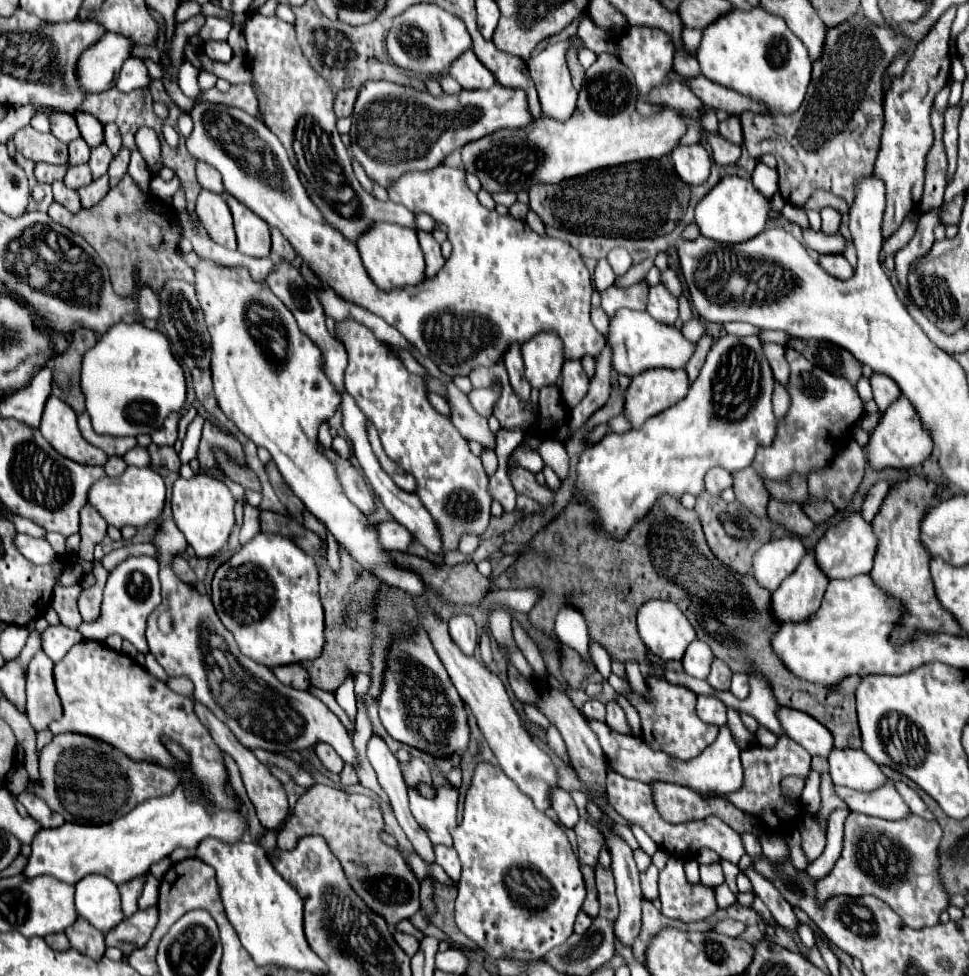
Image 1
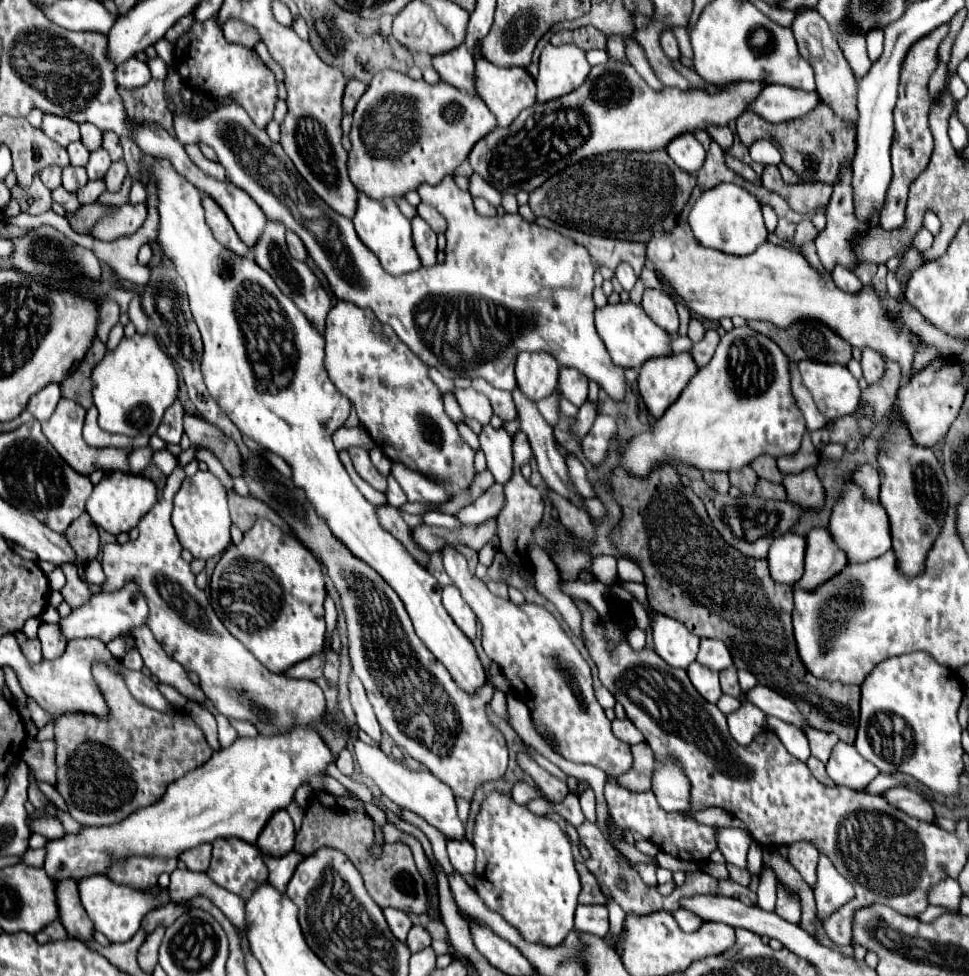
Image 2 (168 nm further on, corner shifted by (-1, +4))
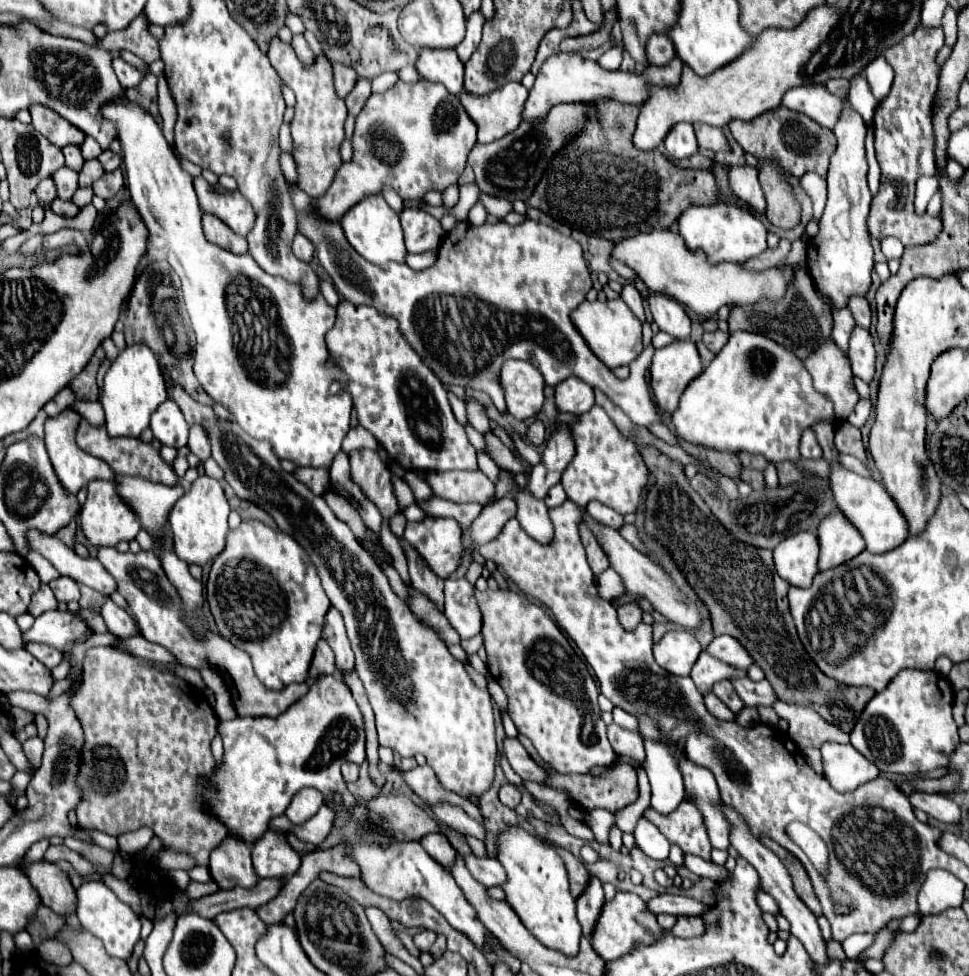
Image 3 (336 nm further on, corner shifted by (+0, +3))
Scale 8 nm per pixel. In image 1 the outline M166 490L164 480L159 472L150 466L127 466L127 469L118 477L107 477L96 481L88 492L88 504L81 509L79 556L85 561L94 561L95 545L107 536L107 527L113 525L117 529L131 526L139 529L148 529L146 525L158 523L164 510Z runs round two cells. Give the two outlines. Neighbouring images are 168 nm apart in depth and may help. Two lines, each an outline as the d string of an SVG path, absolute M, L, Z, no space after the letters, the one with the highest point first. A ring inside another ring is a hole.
M127 466L127 469L118 477L107 477L96 481L88 492L88 504L93 505L98 513L104 517L107 525L117 529L131 526L139 529L148 529L146 525L158 523L164 510L166 490L164 480L159 472L150 466Z
M87 504L79 514L80 517L80 543L79 556L85 561L94 561L95 545L103 541L107 536L106 520L93 505Z

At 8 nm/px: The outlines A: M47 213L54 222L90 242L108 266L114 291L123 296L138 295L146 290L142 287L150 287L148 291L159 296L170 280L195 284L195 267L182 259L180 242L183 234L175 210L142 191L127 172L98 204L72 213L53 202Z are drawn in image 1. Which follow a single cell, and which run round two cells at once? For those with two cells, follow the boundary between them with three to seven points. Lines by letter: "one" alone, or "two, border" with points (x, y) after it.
A: one

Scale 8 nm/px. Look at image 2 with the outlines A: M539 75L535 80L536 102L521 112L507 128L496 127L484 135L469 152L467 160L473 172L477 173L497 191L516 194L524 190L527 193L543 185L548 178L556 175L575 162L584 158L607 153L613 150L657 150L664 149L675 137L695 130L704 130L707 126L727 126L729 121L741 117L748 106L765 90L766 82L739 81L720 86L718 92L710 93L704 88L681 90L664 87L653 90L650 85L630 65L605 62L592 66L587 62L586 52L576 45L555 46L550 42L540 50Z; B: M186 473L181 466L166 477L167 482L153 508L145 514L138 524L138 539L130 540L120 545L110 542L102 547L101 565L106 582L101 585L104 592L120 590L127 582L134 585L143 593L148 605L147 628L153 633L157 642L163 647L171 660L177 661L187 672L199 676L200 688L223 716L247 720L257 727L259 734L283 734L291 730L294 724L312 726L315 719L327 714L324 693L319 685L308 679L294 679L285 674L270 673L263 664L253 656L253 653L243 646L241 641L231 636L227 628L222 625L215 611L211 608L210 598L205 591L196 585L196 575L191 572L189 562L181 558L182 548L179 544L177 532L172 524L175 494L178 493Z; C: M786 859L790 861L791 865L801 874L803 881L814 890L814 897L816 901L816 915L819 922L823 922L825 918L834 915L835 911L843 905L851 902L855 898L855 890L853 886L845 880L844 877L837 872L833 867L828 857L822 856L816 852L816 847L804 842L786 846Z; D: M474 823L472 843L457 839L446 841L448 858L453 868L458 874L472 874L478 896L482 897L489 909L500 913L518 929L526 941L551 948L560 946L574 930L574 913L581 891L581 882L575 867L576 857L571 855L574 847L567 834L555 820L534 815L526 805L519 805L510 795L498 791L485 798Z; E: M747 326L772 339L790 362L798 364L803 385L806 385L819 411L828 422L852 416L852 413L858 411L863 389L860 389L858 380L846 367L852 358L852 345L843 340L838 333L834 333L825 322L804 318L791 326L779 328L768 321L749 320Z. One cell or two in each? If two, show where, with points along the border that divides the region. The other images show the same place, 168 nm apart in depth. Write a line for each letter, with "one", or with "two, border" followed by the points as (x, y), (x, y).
A: two, border (592, 66), (586, 79), (571, 92), (551, 100), (535, 102)
B: one
C: two, border (821, 855), (817, 862), (817, 882), (814, 890)
D: two, border (472, 843), (475, 852), (472, 873)
E: two, border (798, 364), (803, 359), (808, 359), (843, 364), (845, 366)

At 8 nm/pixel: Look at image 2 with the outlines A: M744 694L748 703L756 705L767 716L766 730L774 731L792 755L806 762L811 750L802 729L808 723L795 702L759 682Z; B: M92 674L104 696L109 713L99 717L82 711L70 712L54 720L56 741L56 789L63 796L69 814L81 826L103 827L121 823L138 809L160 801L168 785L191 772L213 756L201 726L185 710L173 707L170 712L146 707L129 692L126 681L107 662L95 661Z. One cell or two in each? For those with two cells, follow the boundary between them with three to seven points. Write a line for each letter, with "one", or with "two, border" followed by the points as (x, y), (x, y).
A: two, border (767, 716), (776, 716), (791, 722), (801, 730)
B: one

